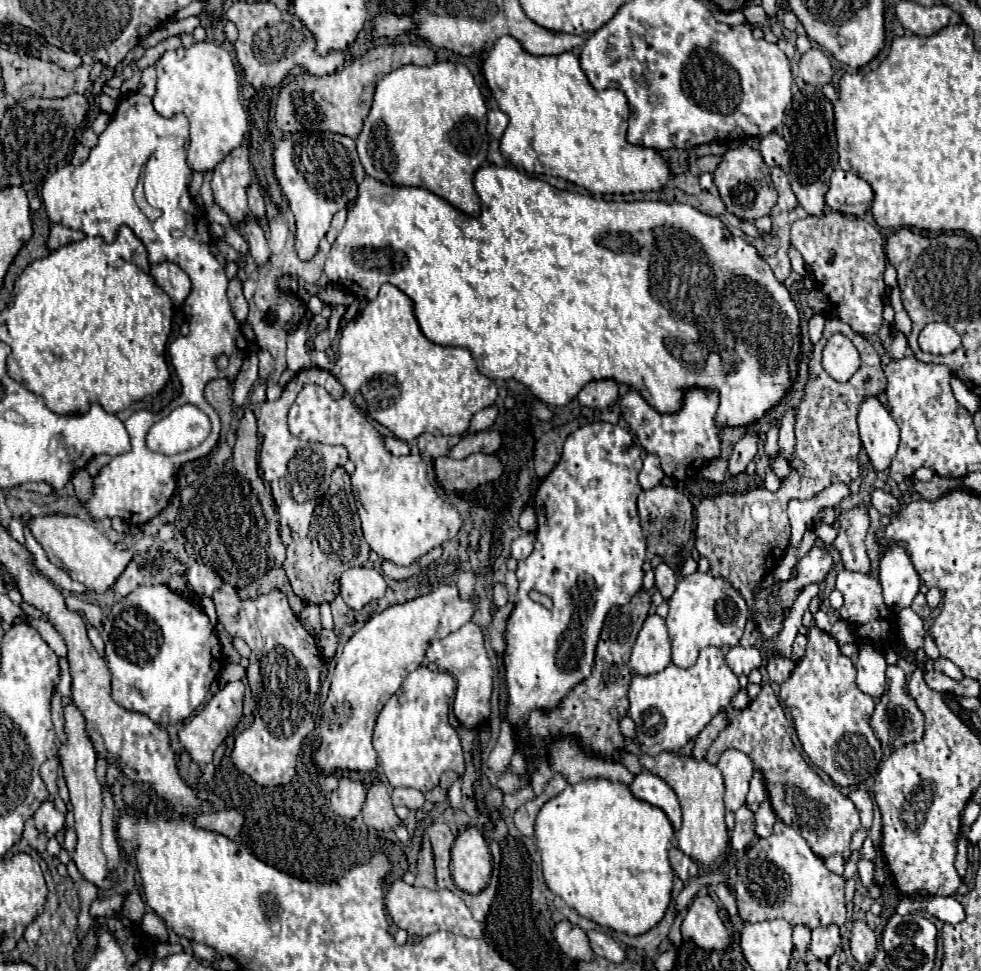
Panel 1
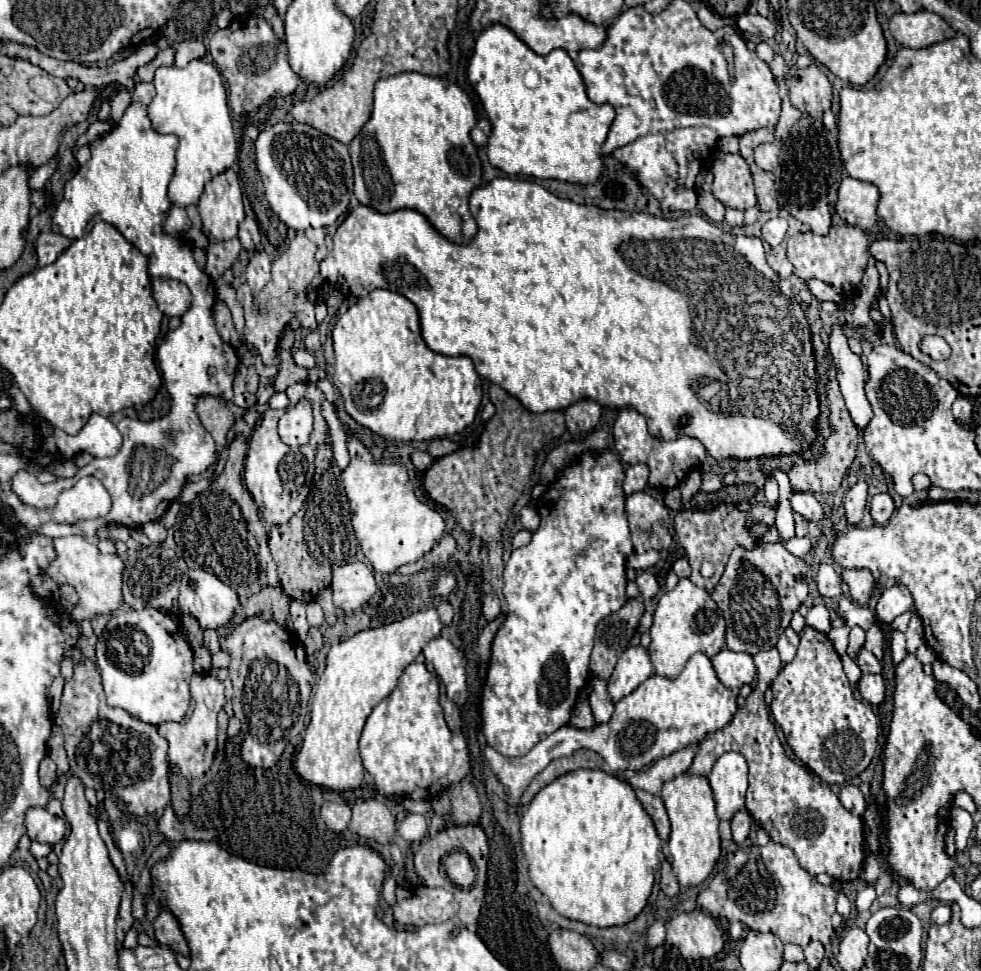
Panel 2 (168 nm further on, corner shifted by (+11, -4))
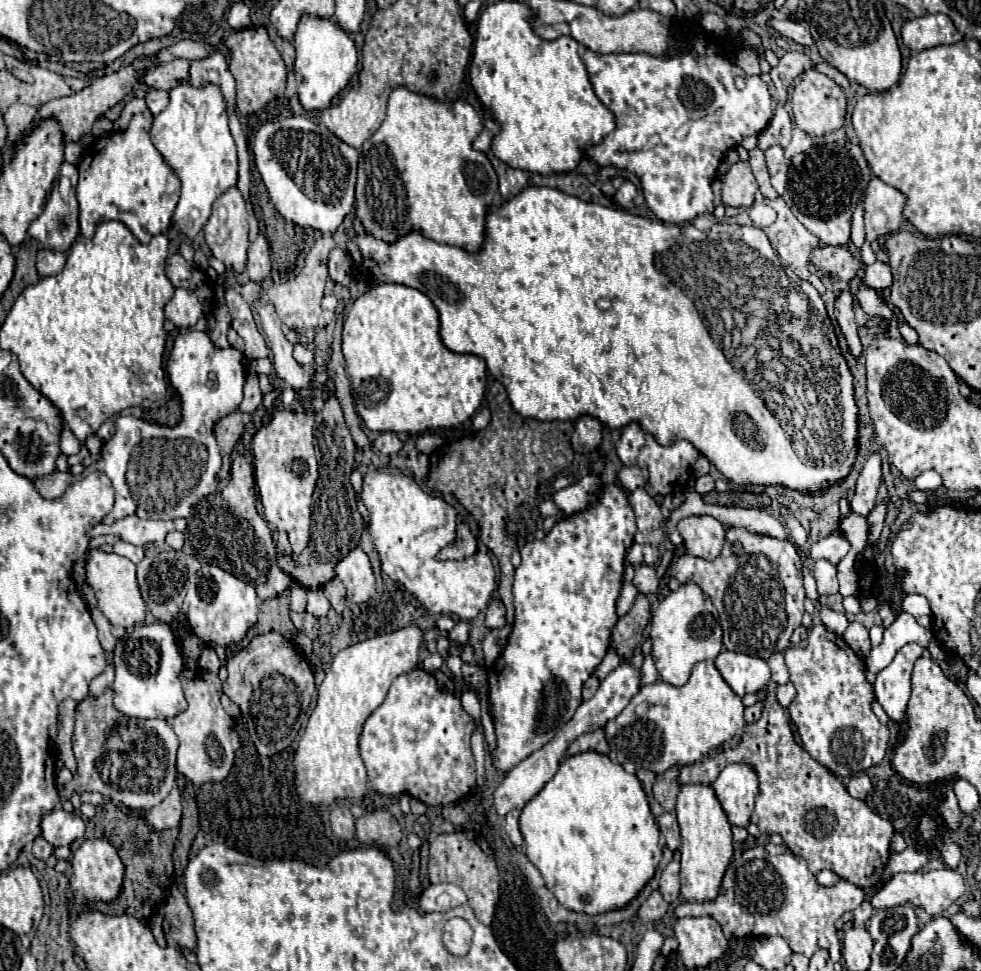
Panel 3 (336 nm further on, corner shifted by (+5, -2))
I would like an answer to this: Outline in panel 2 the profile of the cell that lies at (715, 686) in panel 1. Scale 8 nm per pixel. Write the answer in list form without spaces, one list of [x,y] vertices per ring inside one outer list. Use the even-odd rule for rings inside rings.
[[[695,653],[683,673],[675,679],[667,679],[663,675],[651,675],[645,683],[641,683],[633,693],[625,695],[617,701],[615,713],[607,725],[597,725],[593,731],[579,731],[575,727],[561,727],[557,733],[549,735],[547,739],[539,741],[533,751],[521,757],[505,757],[495,749],[487,747],[485,757],[505,785],[507,797],[513,807],[519,805],[519,799],[531,779],[549,765],[549,761],[557,757],[571,755],[575,749],[593,749],[597,751],[605,763],[609,765],[611,773],[633,769],[639,771],[645,765],[655,763],[661,757],[671,755],[691,743],[699,743],[705,733],[721,729],[725,723],[731,721],[737,709],[737,697],[731,689],[727,689],[715,675],[713,665],[707,655]]]

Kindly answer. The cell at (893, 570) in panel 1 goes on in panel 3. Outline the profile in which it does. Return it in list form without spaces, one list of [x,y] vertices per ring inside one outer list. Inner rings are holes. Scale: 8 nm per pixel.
[[[907,595],[905,601],[903,601],[903,611],[913,615],[915,621],[919,625],[923,625],[925,629],[931,629],[933,613],[931,613],[931,607],[929,607],[929,603],[923,595]]]

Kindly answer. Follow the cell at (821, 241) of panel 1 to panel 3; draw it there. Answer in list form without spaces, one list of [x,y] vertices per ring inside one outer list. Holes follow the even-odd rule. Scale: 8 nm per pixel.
[[[851,247],[815,249],[811,263],[841,281],[851,281],[859,271],[857,253]]]

